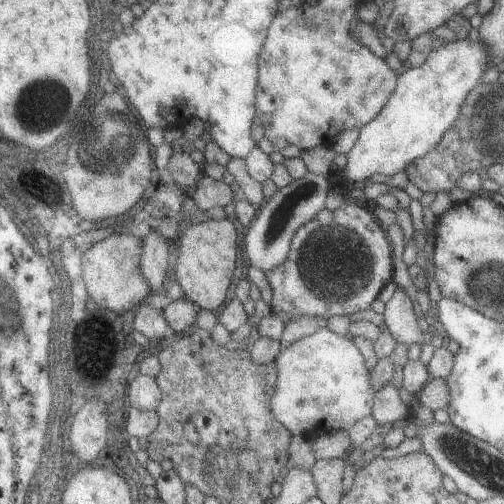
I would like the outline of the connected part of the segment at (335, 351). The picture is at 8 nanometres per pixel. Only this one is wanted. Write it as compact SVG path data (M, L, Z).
M325 327L314 328L278 352L272 361L276 366L276 381L270 396L270 413L291 436L309 436L313 440L329 429L347 431L354 422L370 414L376 390L370 385L370 374L365 368L363 357L352 339L345 338L345 335L340 336Z

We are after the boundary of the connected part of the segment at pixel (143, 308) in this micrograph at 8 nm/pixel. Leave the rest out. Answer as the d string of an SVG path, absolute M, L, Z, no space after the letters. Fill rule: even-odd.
M137 304L132 329L143 334L148 340L161 340L169 338L172 331L165 322L162 311L155 310L152 306Z

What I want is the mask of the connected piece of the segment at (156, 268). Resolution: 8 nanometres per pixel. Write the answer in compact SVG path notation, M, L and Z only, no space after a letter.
M155 230L147 233L141 241L138 267L142 278L146 280L149 293L152 293L162 288L167 271L167 256L172 246Z

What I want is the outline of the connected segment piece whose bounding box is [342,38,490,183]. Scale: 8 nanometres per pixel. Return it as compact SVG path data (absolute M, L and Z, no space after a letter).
M465 38L445 43L431 50L419 66L406 65L406 69L396 78L395 88L382 109L379 110L373 120L358 130L355 144L346 152L346 163L342 167L344 179L350 183L363 183L368 179L391 177L396 172L404 170L405 165L435 148L445 130L457 118L467 93L477 83L481 82L481 75L489 64L486 48L480 41L468 41Z

